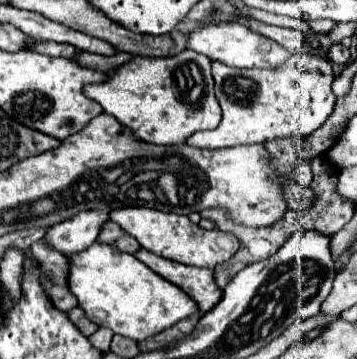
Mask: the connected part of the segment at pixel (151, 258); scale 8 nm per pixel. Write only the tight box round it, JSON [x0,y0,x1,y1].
[136,249,222,313]

